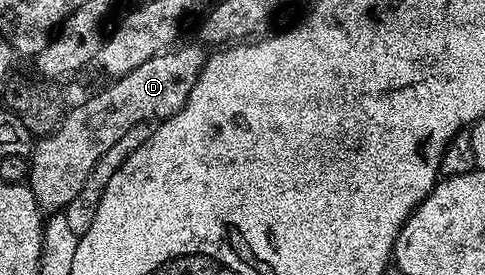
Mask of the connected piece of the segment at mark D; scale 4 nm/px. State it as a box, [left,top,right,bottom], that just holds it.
[29,43,205,214]

